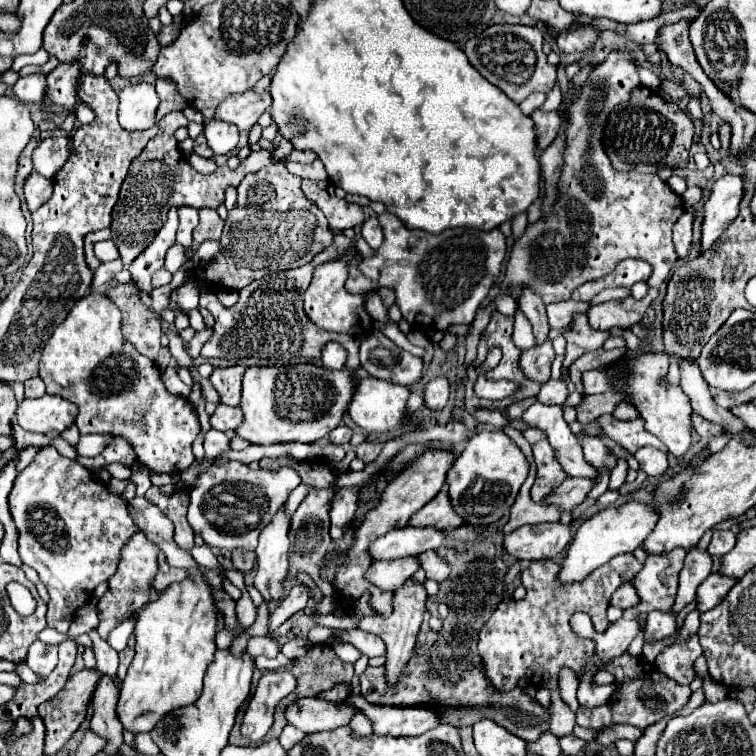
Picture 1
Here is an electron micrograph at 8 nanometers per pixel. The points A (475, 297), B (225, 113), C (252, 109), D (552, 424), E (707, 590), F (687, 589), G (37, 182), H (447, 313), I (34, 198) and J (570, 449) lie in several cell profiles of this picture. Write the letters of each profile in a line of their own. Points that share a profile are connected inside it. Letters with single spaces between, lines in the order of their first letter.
A H
B C
D J
E
F
G I

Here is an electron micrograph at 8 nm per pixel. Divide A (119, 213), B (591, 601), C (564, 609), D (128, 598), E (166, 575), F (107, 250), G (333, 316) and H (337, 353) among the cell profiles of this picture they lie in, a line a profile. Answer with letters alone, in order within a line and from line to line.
A
B C
D
E
F
G
H

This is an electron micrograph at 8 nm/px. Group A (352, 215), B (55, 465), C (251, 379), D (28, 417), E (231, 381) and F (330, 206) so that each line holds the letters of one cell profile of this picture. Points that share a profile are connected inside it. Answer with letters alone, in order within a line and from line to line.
A F
B
C
D
E

